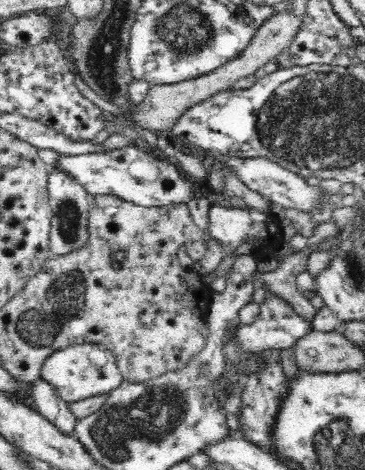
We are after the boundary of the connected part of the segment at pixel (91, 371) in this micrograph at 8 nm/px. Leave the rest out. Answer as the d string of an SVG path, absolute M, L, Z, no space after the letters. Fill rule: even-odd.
M104 345L69 346L50 356L42 370L41 376L55 386L66 404L95 396L108 396L122 384L124 379L114 355Z

